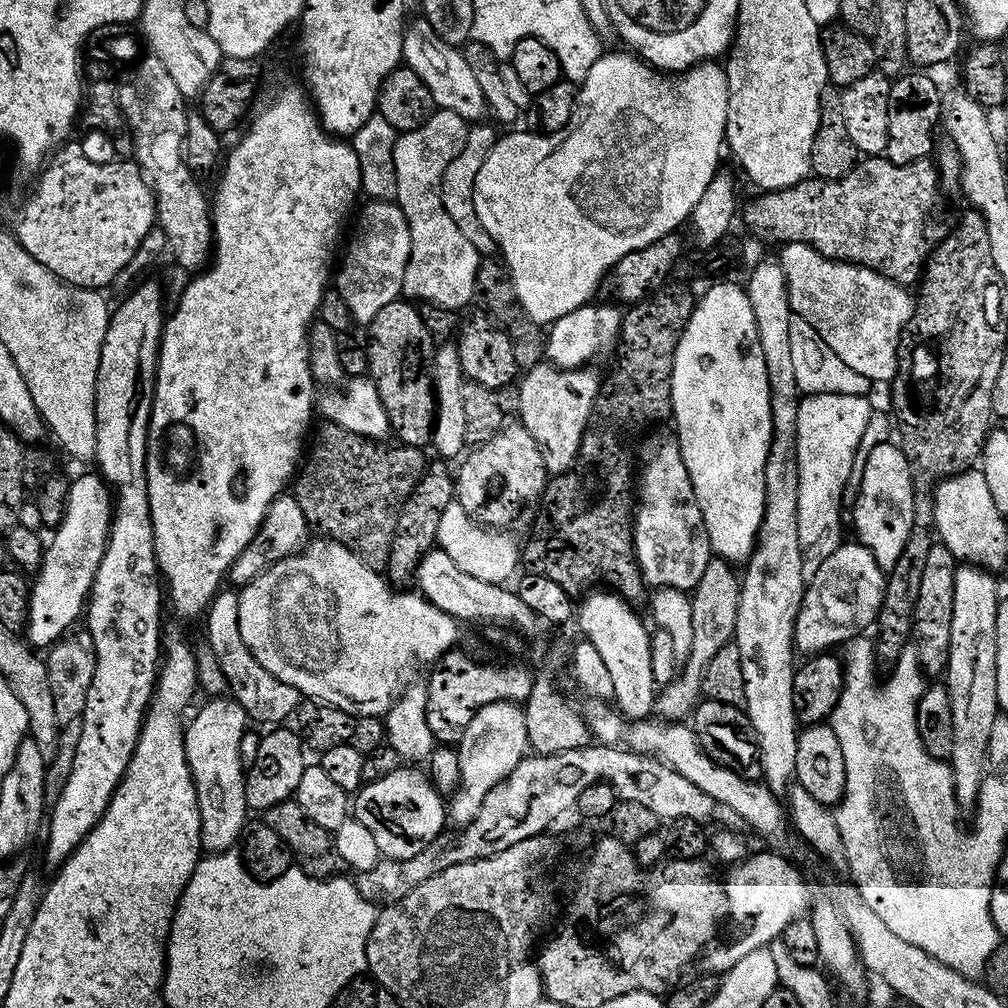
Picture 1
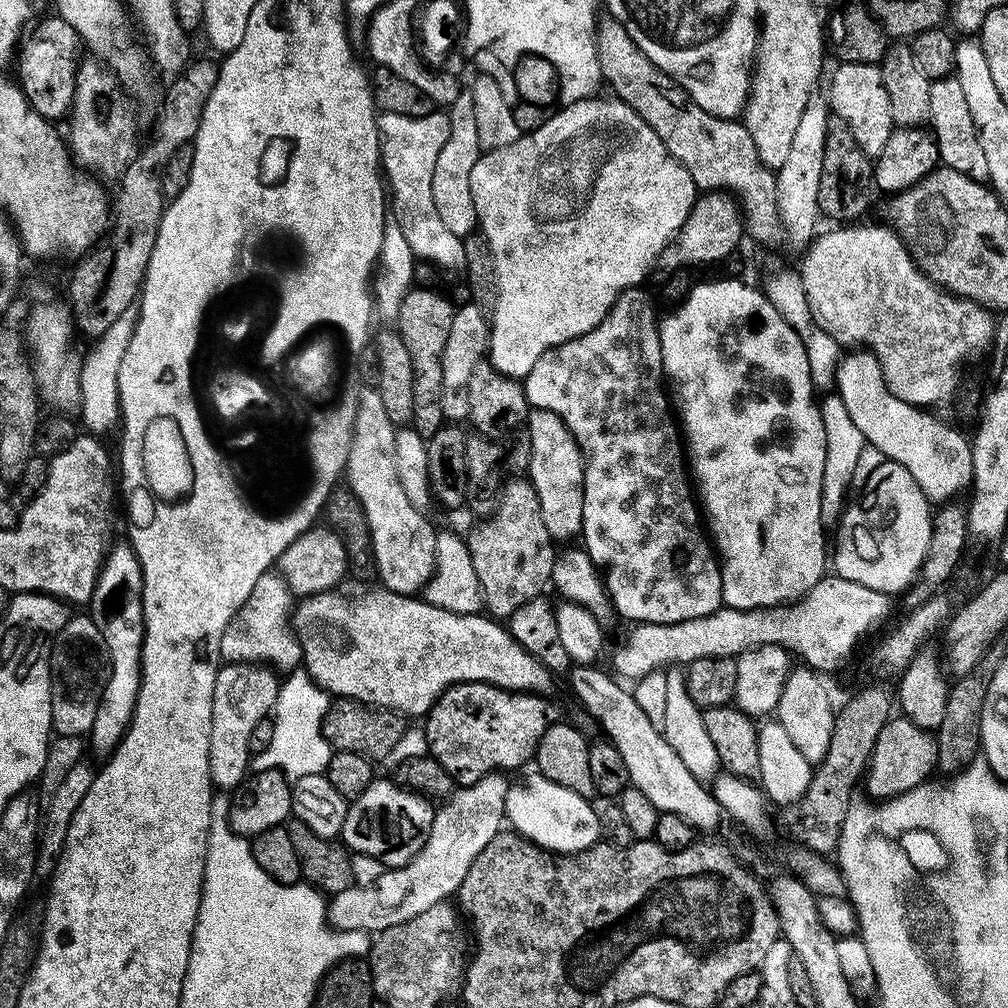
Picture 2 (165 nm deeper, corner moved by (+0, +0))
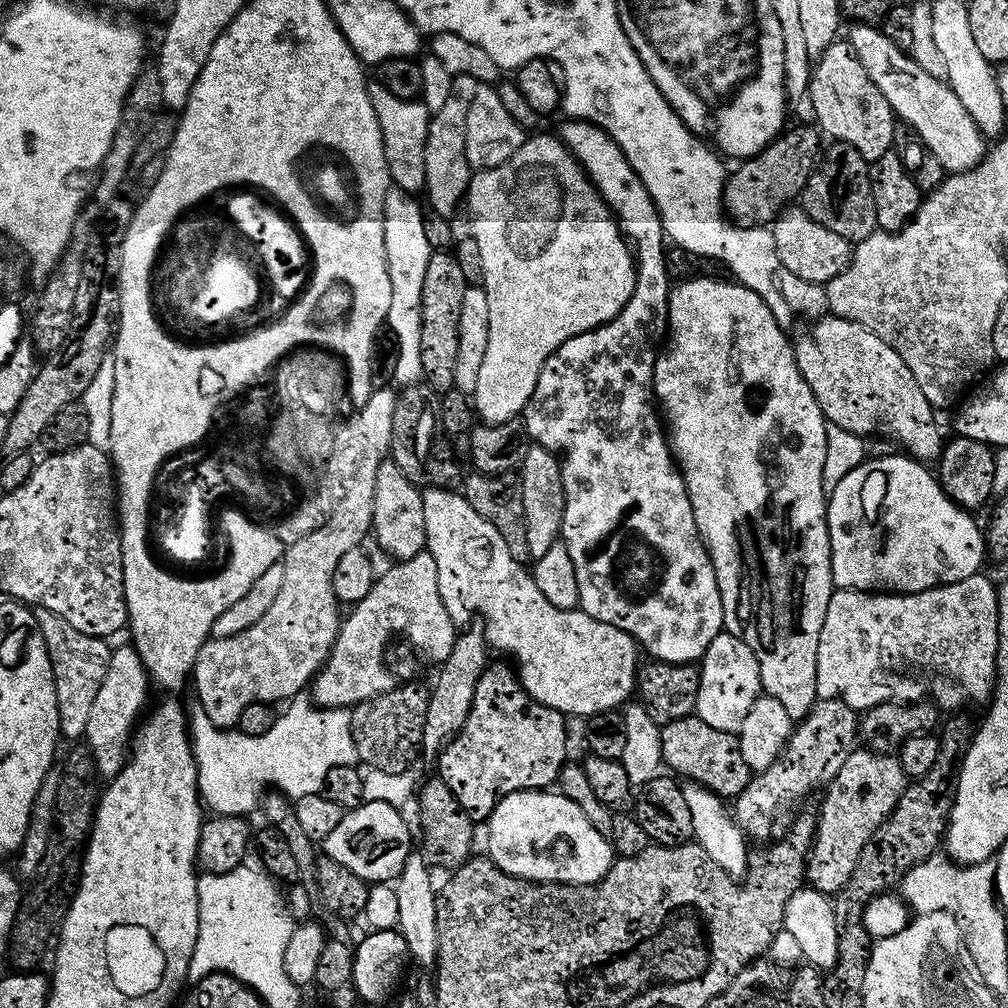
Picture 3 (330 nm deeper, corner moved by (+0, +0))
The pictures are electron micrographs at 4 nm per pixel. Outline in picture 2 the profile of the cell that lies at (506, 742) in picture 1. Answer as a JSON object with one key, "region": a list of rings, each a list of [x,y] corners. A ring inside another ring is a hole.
{"region":[[[491,774],[473,784],[457,787],[455,789],[457,792],[444,805],[436,808],[436,817],[430,826],[430,834],[418,850],[418,854],[414,854],[414,858],[410,858],[410,862],[406,862],[400,868],[385,870],[375,884],[347,888],[335,893],[327,901],[329,925],[338,932],[379,934],[390,926],[398,926],[402,922],[410,922],[410,918],[418,918],[418,914],[422,914],[422,910],[430,910],[430,906],[445,903],[449,898],[455,897],[462,886],[462,878],[466,878],[474,858],[478,858],[478,854],[482,854],[482,850],[488,845],[490,838],[498,835],[505,823],[504,802],[508,793],[509,781],[503,780],[503,778],[505,778],[503,775]]]}

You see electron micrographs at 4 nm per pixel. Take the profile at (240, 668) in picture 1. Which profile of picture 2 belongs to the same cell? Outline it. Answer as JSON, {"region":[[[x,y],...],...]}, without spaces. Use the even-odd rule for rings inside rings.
{"region":[[[269,570],[254,582],[250,598],[234,614],[220,639],[220,655],[234,664],[261,663],[271,666],[277,673],[289,674],[301,667],[304,655],[300,640],[292,631],[290,617],[294,611],[294,597],[288,583],[280,577],[279,571]]]}

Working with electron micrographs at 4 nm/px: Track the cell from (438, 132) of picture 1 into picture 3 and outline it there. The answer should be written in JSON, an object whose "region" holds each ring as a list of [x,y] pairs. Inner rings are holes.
{"region":[[[375,82],[369,83],[368,93],[370,94],[370,106],[374,106],[374,114],[378,114],[378,126],[382,126],[382,146],[386,150],[386,166],[388,167],[388,179],[399,191],[409,194],[418,194],[424,192],[424,183],[426,182],[426,134],[428,133],[428,122],[430,119],[430,113],[428,108],[419,99],[403,100],[398,98],[394,94],[390,94],[390,90],[386,90],[386,86],[377,84]]]}

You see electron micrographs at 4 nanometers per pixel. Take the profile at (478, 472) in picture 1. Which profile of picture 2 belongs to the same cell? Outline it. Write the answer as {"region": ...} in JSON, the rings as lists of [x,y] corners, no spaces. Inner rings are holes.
{"region":[[[509,479],[502,488],[500,502],[488,520],[466,536],[471,562],[478,578],[481,603],[489,617],[506,620],[518,606],[538,596],[551,581],[556,560],[555,543],[542,520],[541,503],[530,480]]]}

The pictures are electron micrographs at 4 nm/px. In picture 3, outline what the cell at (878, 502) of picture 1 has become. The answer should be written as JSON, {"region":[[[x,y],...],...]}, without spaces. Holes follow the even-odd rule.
{"region":[[[907,455],[900,456],[880,456],[877,460],[872,458],[865,459],[863,464],[854,466],[854,470],[850,470],[850,474],[846,474],[846,478],[842,478],[842,482],[838,482],[838,486],[834,486],[834,490],[826,500],[826,515],[828,518],[828,537],[830,538],[830,550],[832,551],[832,582],[837,589],[855,588],[857,592],[867,592],[869,590],[883,590],[888,594],[915,594],[924,592],[927,588],[937,588],[939,584],[953,584],[954,582],[962,582],[966,578],[977,575],[981,571],[980,563],[986,557],[986,536],[978,525],[972,521],[973,513],[971,511],[960,508],[947,498],[939,498],[940,500],[927,500],[924,496],[941,495],[939,479],[931,471],[928,472],[921,461]]]}

